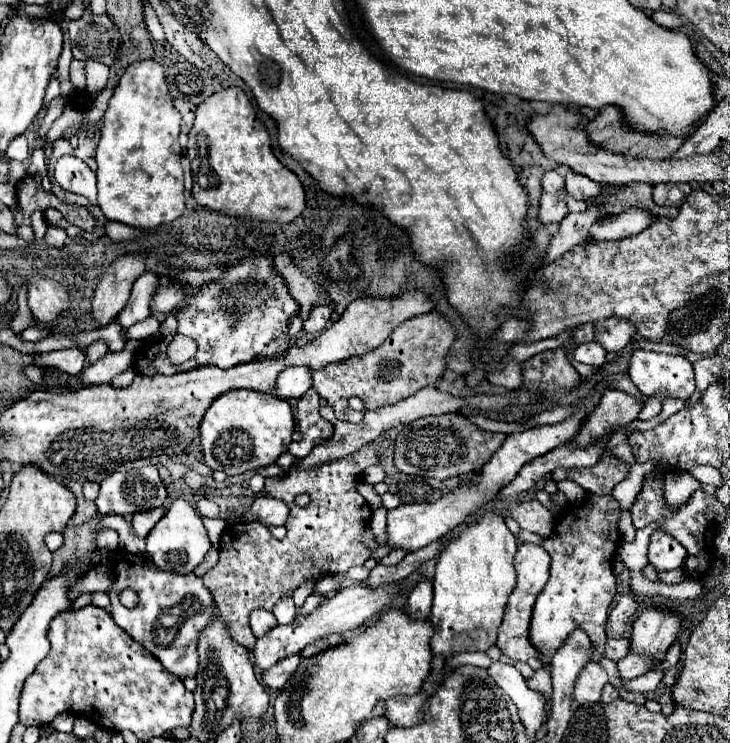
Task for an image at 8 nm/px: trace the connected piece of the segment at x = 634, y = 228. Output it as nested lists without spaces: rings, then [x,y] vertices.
[[[629,207],[621,215],[603,217],[597,223],[593,223],[591,237],[595,241],[615,241],[615,239],[623,239],[623,237],[635,235],[635,233],[641,233],[643,229],[647,229],[653,223],[653,217],[655,215],[651,211],[647,211],[647,209]]]

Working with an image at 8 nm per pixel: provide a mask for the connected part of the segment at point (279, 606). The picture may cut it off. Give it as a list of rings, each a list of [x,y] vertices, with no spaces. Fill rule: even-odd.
[[[283,595],[283,597],[275,603],[275,607],[273,607],[273,615],[277,617],[277,621],[279,621],[281,625],[291,623],[291,621],[295,619],[295,603],[293,603],[293,597]]]

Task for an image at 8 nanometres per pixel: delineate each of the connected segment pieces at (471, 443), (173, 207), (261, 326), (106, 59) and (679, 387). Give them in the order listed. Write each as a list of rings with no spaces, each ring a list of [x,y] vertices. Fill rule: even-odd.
[[[443,413],[429,415],[423,419],[415,419],[405,425],[395,439],[395,457],[393,463],[399,471],[409,475],[429,475],[435,479],[447,479],[455,475],[465,475],[471,471],[479,471],[491,455],[503,445],[503,433],[489,433],[477,429],[469,419],[461,413]]]
[[[149,59],[149,61],[137,61],[137,63],[131,63],[125,73],[121,75],[119,79],[119,85],[115,87],[115,93],[109,101],[109,107],[103,115],[103,127],[101,127],[101,141],[97,145],[97,189],[99,189],[99,207],[101,211],[105,213],[107,219],[111,221],[119,221],[119,223],[125,223],[129,227],[139,227],[139,229],[155,229],[163,223],[171,223],[175,221],[177,217],[183,215],[183,209],[185,209],[185,197],[183,197],[183,169],[181,169],[181,147],[179,147],[179,137],[181,133],[181,113],[173,107],[173,97],[167,89],[167,79],[165,79],[165,73],[163,73],[163,67]]]
[[[251,255],[245,257],[233,265],[225,267],[227,271],[223,271],[223,277],[213,281],[213,283],[203,283],[201,289],[195,295],[187,295],[185,299],[185,307],[175,311],[177,317],[177,333],[183,333],[191,339],[197,341],[197,353],[195,357],[191,357],[189,361],[181,363],[181,365],[171,365],[167,361],[165,355],[165,347],[169,341],[161,339],[161,337],[151,337],[149,343],[145,341],[145,345],[137,351],[135,355],[135,371],[139,375],[175,375],[175,373],[183,373],[183,371],[193,371],[199,367],[221,367],[221,369],[231,369],[237,363],[247,363],[251,359],[257,357],[279,357],[289,349],[289,323],[295,315],[299,315],[299,303],[289,295],[289,287],[287,281],[275,271],[275,263],[271,257],[267,255]],[[239,271],[247,271],[243,277],[237,277]]]
[[[85,11],[81,19],[69,21],[69,37],[75,59],[83,59],[83,61],[95,59],[105,65],[111,65],[115,61],[115,53],[119,47],[119,31],[107,15],[93,15],[91,11]]]
[[[635,349],[631,351],[627,373],[647,397],[665,393],[667,397],[689,399],[695,391],[693,365],[681,355]]]

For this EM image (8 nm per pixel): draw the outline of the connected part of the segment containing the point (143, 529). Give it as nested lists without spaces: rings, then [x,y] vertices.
[[[155,507],[155,509],[151,509],[151,511],[135,513],[135,515],[133,515],[133,521],[131,521],[131,529],[133,529],[133,533],[135,533],[137,537],[145,539],[147,533],[155,527],[155,523],[163,517],[163,513],[165,513],[163,507]]]

